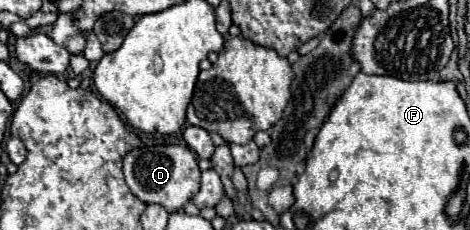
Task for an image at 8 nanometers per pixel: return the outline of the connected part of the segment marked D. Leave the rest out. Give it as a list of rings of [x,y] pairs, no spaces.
[[[181,144],[141,146],[131,150],[123,158],[123,174],[131,192],[145,204],[161,204],[169,212],[181,210],[197,192],[201,182],[201,170],[195,154]]]

